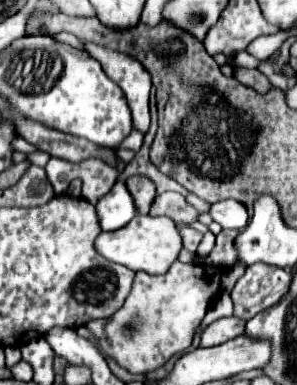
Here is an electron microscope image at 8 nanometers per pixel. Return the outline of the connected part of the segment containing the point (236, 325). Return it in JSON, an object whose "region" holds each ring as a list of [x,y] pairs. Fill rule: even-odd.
{"region":[[[224,317],[214,321],[212,325],[208,325],[202,335],[200,335],[200,347],[214,347],[214,345],[222,345],[238,335],[244,333],[244,321],[238,317]]]}

